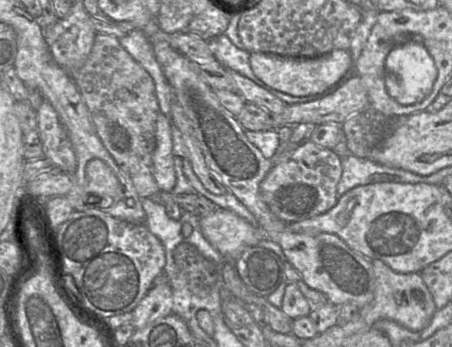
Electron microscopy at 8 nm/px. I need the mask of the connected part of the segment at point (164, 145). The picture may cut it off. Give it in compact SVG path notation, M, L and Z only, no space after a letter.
M159 113L156 121L156 147L152 157L152 173L161 191L170 192L177 184L175 157L169 118Z

